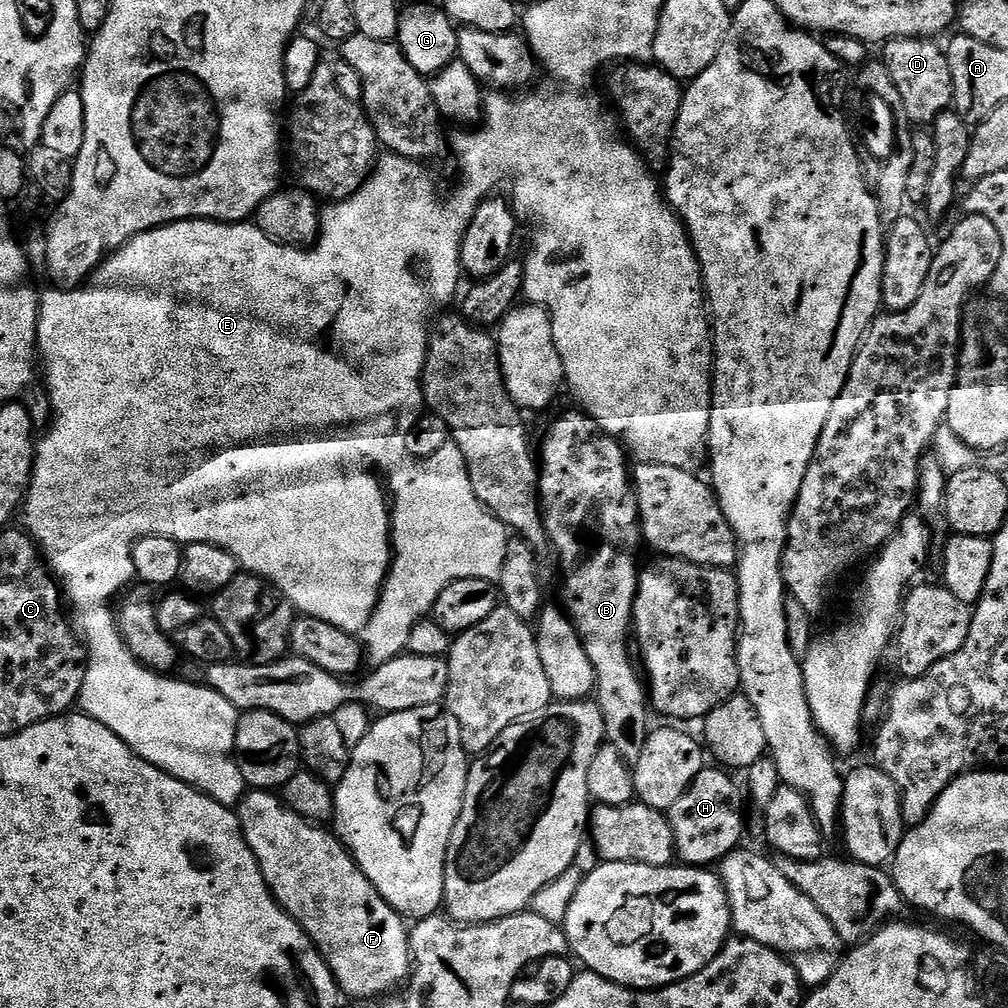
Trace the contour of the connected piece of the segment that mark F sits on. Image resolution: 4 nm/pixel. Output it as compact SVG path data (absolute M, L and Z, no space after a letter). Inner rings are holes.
M272 790L249 791L238 805L238 815L240 818L240 828L244 831L248 849L254 854L254 858L260 867L260 873L264 875L264 881L268 883L268 889L270 889L272 896L278 901L280 907L283 908L285 912L289 912L289 914L299 922L304 933L311 938L312 945L320 951L320 956L324 959L326 966L332 972L332 977L336 980L337 989L339 989L343 995L345 992L346 995L353 996L356 1000L372 1000L375 996L386 995L391 988L398 987L397 989L399 989L401 985L407 981L412 970L412 951L408 949L409 925L406 923L405 917L401 916L399 912L395 912L395 910L384 901L382 894L378 894L376 887L362 874L362 870L357 866L356 861L353 860L347 848L340 843L339 839L337 839L329 829L329 833L324 829L327 827L302 818L293 808L288 807L283 799Z

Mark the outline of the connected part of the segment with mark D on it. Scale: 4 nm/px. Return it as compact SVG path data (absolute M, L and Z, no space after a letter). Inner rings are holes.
M902 38L887 41L882 48L884 51L882 62L894 86L898 86L898 95L902 98L906 118L913 126L930 126L938 118L938 114L952 108L954 78L950 78L948 53L936 43L937 41L932 38L923 40Z

